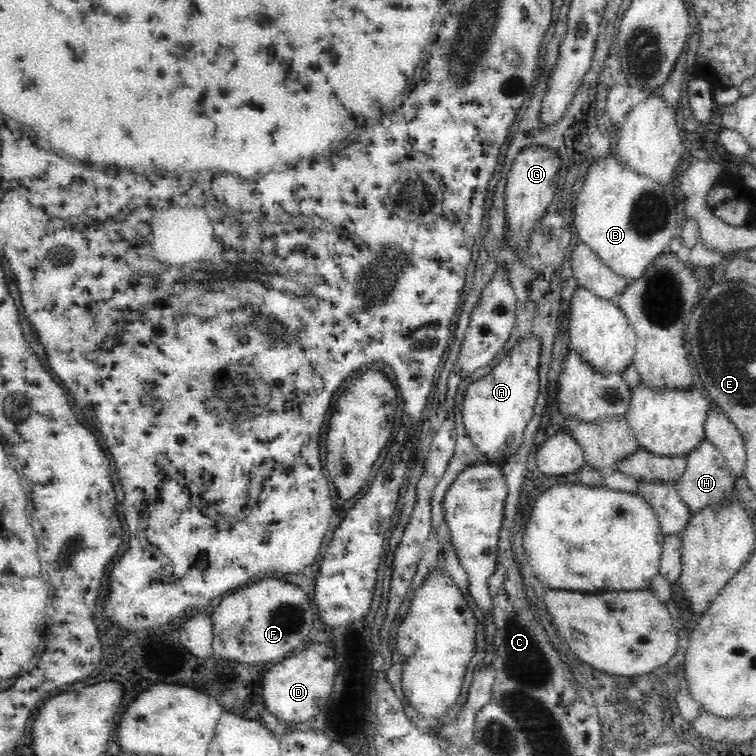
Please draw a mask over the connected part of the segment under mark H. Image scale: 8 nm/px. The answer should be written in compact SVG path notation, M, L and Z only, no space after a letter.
M707 439L702 440L694 450L686 454L686 468L676 480L677 491L686 506L695 513L696 510L718 502L729 502L734 499L735 480L724 455Z

